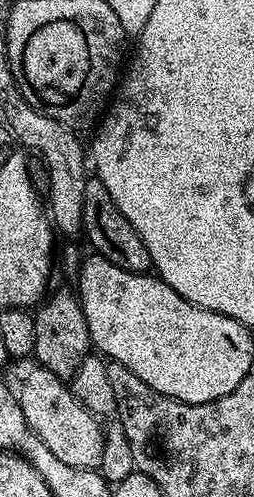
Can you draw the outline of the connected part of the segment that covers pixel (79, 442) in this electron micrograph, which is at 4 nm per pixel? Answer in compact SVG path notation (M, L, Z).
M33 368L21 382L19 401L27 424L63 460L76 470L97 470L103 460L103 432L97 417L73 395L72 389L50 370Z

